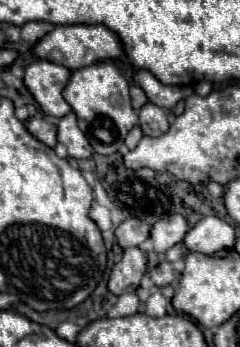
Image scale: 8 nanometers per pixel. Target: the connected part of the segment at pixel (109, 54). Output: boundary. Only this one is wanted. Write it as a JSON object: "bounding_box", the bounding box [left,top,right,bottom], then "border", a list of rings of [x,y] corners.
{"bounding_box":[32,24,124,70],"border":[[[102,24],[56,26],[34,44],[32,52],[40,60],[62,64],[62,66],[66,66],[70,70],[76,70],[76,68],[82,68],[82,66],[88,66],[88,64],[94,64],[94,62],[100,62],[100,60],[118,60],[124,54],[120,38]]]}

